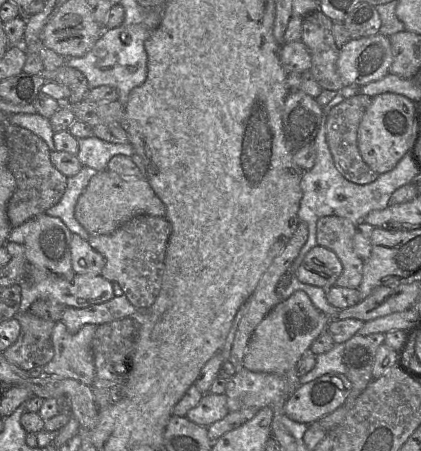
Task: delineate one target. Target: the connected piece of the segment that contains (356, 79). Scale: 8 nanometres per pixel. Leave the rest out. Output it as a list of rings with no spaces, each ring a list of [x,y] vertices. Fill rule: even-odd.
[[[378,33],[345,43],[336,66],[343,86],[361,87],[387,75],[392,62],[389,37]]]

